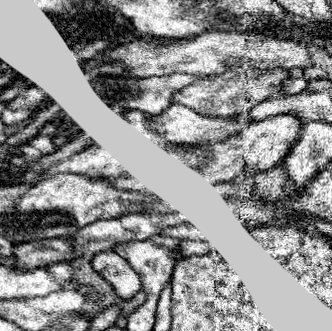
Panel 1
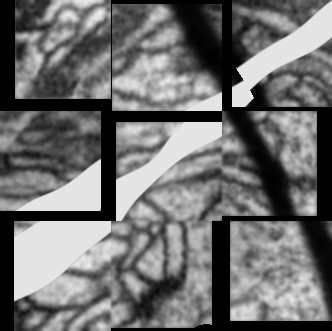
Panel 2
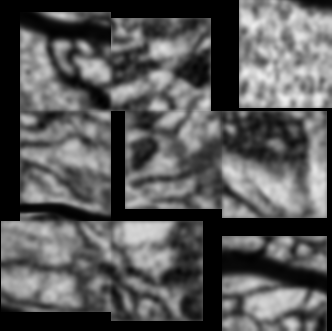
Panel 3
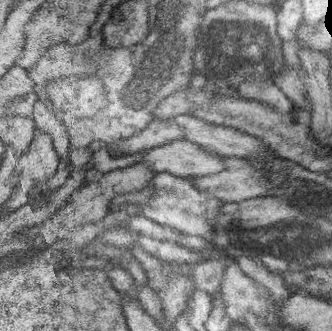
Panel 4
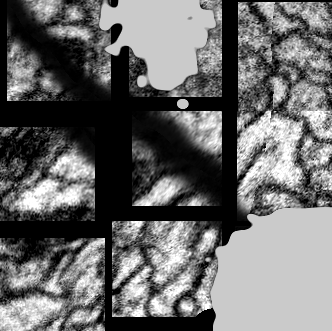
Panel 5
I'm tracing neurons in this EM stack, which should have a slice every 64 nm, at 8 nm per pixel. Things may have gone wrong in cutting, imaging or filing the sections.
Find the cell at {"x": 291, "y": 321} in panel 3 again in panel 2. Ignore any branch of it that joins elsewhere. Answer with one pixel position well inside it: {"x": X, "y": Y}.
{"x": 34, "y": 318}

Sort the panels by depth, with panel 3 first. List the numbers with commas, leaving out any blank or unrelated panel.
3, 2, 1, 5, 4

